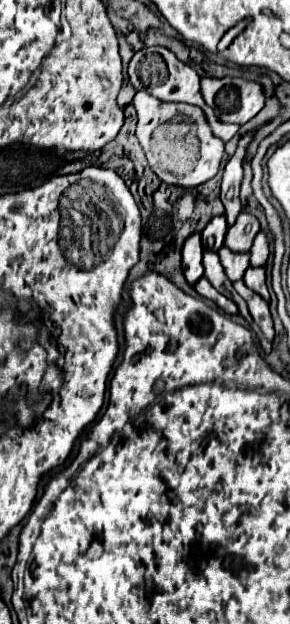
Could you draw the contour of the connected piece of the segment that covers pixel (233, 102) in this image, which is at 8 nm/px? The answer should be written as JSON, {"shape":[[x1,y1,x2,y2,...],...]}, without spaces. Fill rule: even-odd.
{"shape":[[202,78,202,96,222,122,246,124,264,108,264,92,258,82,244,78]]}

